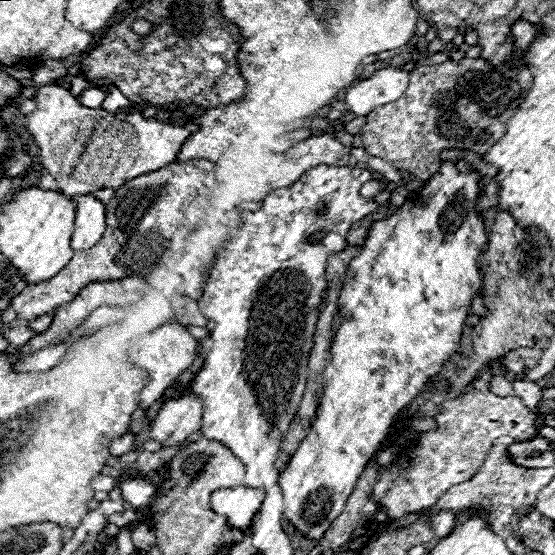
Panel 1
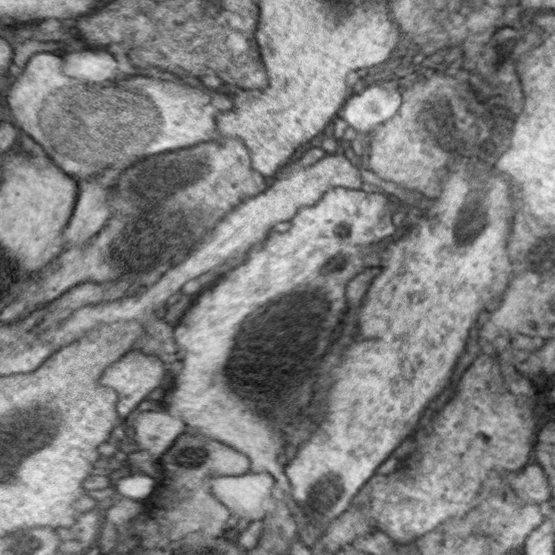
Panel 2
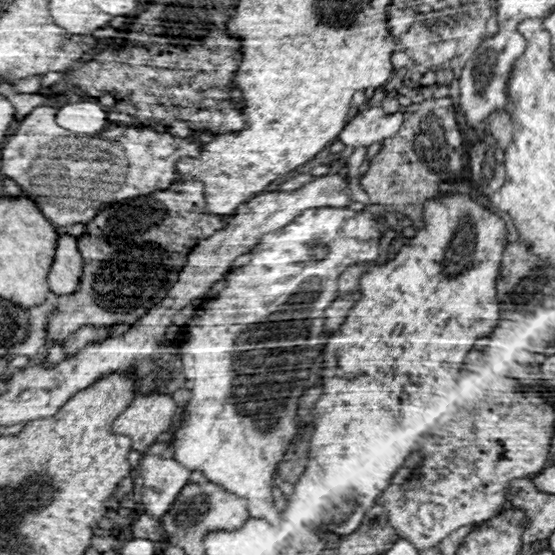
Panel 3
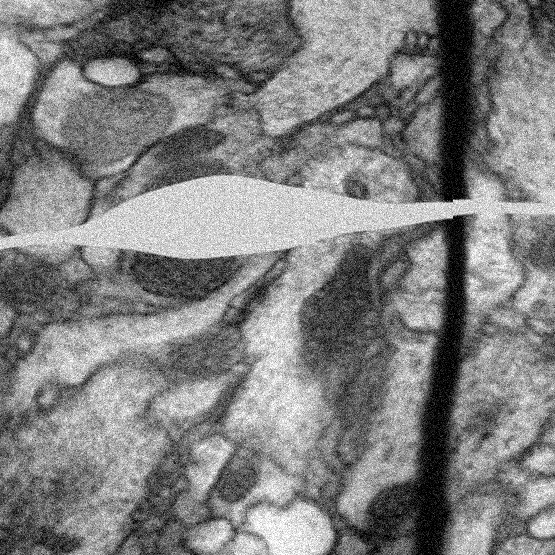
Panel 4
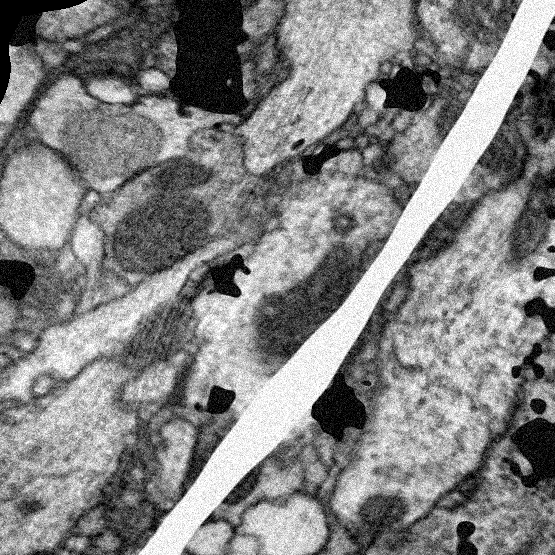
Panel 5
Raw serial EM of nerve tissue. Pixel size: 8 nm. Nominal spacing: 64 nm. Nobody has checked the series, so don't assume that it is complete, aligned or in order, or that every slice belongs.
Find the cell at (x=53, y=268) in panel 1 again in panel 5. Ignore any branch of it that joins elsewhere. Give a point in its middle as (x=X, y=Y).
(x=40, y=193)

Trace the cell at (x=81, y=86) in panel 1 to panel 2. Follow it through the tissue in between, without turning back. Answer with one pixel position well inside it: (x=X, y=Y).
(x=23, y=52)

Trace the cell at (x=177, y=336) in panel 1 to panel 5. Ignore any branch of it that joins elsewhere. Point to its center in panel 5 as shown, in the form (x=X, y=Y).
(x=158, y=382)

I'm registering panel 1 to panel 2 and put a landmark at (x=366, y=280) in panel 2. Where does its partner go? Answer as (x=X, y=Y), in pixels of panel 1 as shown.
(x=344, y=258)

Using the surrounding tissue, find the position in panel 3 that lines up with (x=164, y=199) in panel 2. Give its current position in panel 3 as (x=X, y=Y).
(x=127, y=246)

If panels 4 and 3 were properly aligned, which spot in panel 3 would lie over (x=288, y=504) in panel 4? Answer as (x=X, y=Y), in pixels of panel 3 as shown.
(x=241, y=523)

